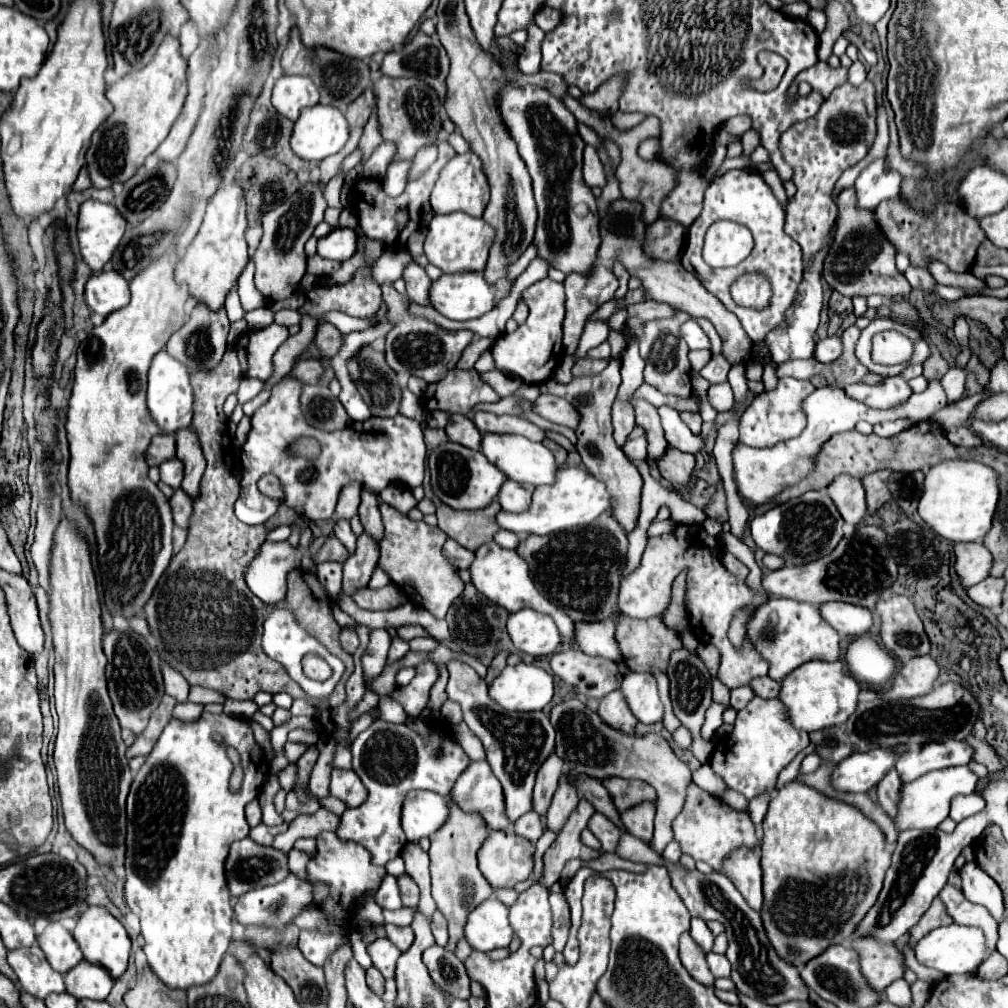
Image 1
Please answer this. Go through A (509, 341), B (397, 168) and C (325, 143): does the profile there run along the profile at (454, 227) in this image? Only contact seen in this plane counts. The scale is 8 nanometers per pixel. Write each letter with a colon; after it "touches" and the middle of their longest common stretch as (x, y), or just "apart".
A: apart
B: apart
C: apart

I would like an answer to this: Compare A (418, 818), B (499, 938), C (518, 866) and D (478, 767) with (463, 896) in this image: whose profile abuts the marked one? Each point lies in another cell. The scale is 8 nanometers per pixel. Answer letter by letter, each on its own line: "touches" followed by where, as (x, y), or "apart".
A: touches (444, 822)
B: touches (471, 912)
C: touches (478, 863)
D: touches (471, 813)

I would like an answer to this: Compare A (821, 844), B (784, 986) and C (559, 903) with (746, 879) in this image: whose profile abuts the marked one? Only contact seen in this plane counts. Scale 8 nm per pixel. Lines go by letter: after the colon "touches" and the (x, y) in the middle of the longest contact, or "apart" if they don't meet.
A: touches (762, 879)
B: touches (741, 894)
C: apart

